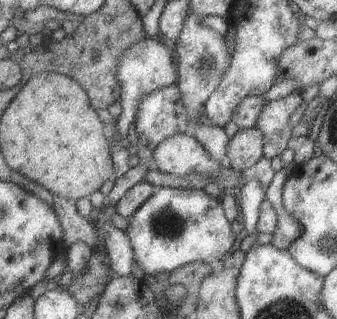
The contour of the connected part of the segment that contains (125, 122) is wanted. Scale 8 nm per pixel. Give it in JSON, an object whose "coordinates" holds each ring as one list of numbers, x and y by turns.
{"coordinates":[[161,35,142,39,140,42,134,44,132,48,126,50,126,54,124,54,122,60,120,60,120,72,118,72,118,78,120,78,120,84,122,84,123,88,122,103,124,112,118,118,118,132,120,132,120,134,118,134,116,142,122,142,122,140,130,134,129,129,135,126,136,114,138,114,138,110,140,110,140,104,142,104,142,100,144,100,148,94,152,94,154,90,179,84,179,65,177,65,175,69,174,61,179,61,174,44,167,41]]}

